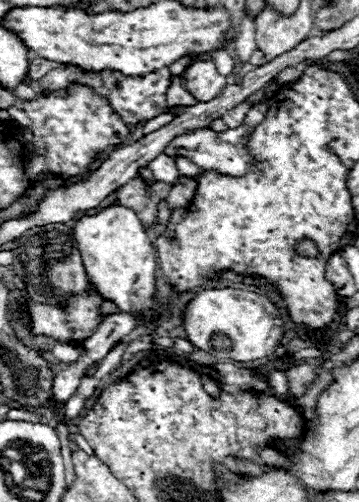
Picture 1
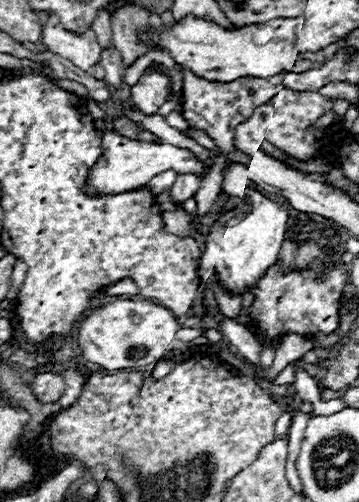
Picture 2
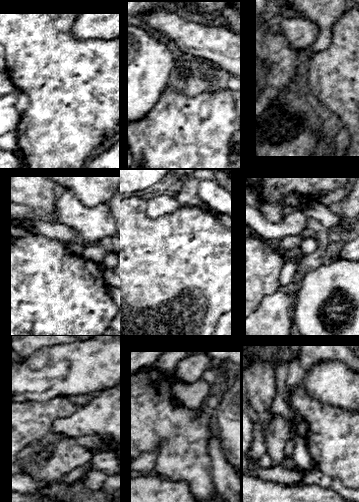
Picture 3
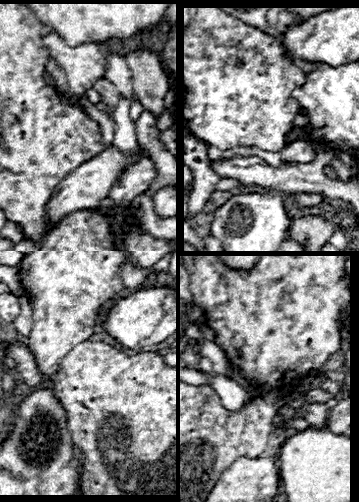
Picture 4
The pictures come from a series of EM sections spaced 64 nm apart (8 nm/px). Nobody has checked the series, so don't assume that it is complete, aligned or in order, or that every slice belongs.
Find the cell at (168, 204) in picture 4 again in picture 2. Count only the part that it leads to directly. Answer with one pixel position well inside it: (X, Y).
(186, 185)

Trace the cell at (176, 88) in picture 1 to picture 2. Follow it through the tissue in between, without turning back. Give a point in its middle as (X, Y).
(173, 105)

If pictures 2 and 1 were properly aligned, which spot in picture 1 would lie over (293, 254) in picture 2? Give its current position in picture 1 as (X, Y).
(69, 264)

